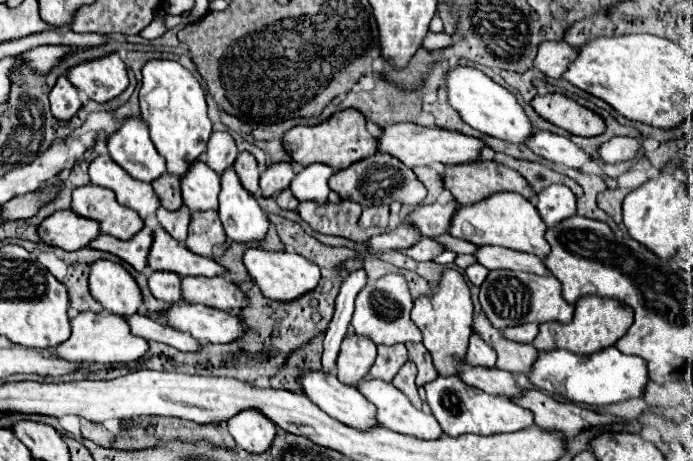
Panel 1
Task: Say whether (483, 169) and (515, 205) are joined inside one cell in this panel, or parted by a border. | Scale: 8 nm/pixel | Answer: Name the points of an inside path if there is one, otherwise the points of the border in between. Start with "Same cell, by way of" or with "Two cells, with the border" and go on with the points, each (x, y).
Two cells, with the border (461, 205), (477, 204), (482, 202), (482, 200), (487, 200), (492, 194), (500, 192), (515, 192), (526, 198), (526, 200), (534, 202)

